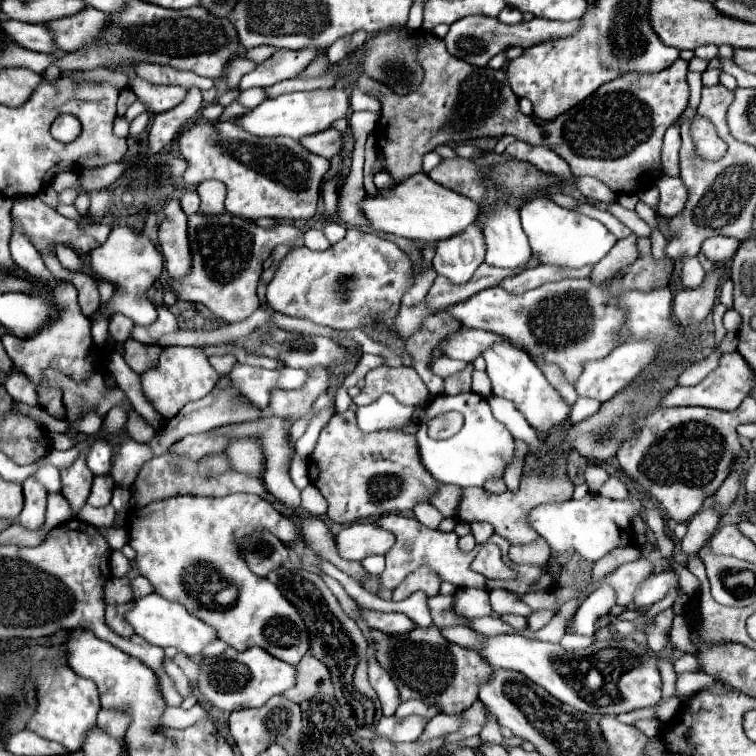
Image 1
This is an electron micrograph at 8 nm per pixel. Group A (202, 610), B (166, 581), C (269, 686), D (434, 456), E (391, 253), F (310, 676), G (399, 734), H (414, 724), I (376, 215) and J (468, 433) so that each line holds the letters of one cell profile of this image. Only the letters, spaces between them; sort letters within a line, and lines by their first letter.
A B
C
D J
E
F
G H
I

